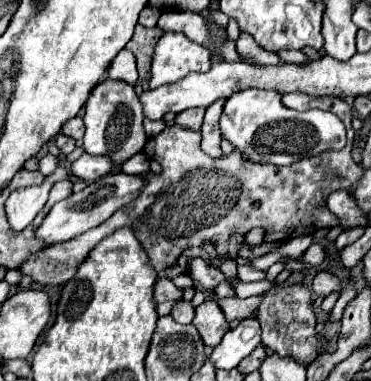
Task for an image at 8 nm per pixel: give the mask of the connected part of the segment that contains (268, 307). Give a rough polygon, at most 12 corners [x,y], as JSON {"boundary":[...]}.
{"boundary":[[274,283],[258,307],[262,345],[310,365],[326,353],[310,289]]}

